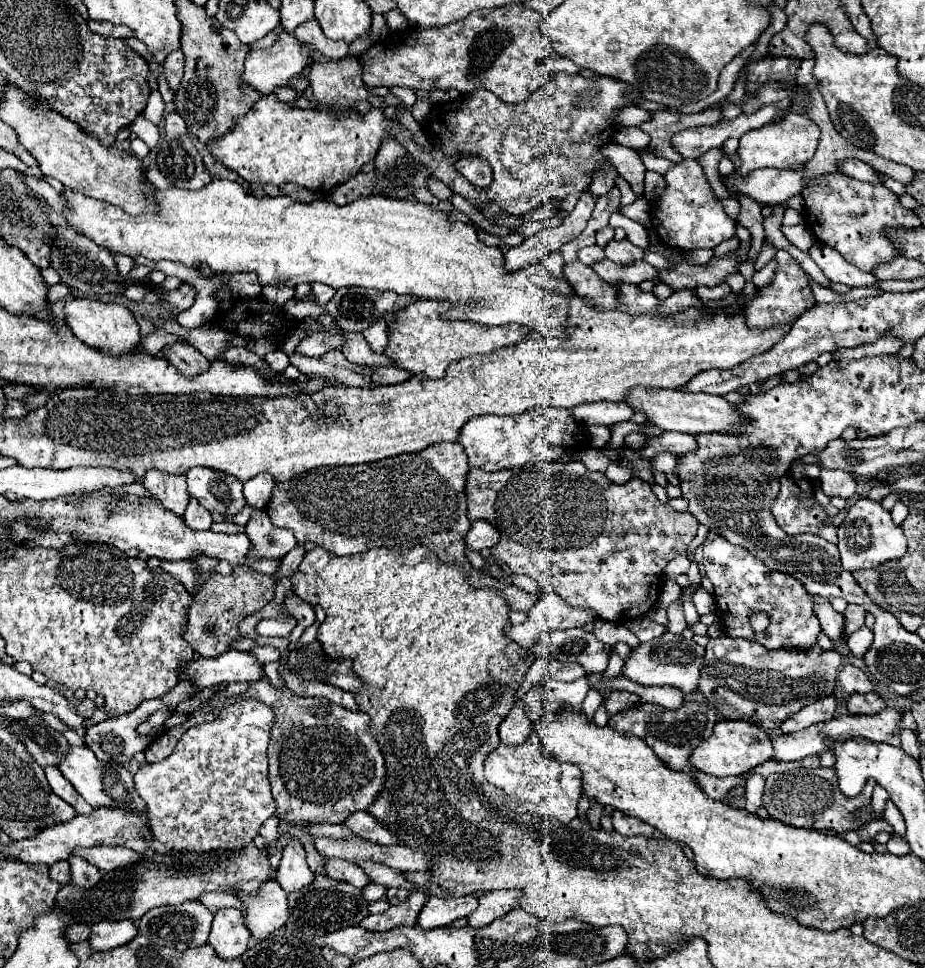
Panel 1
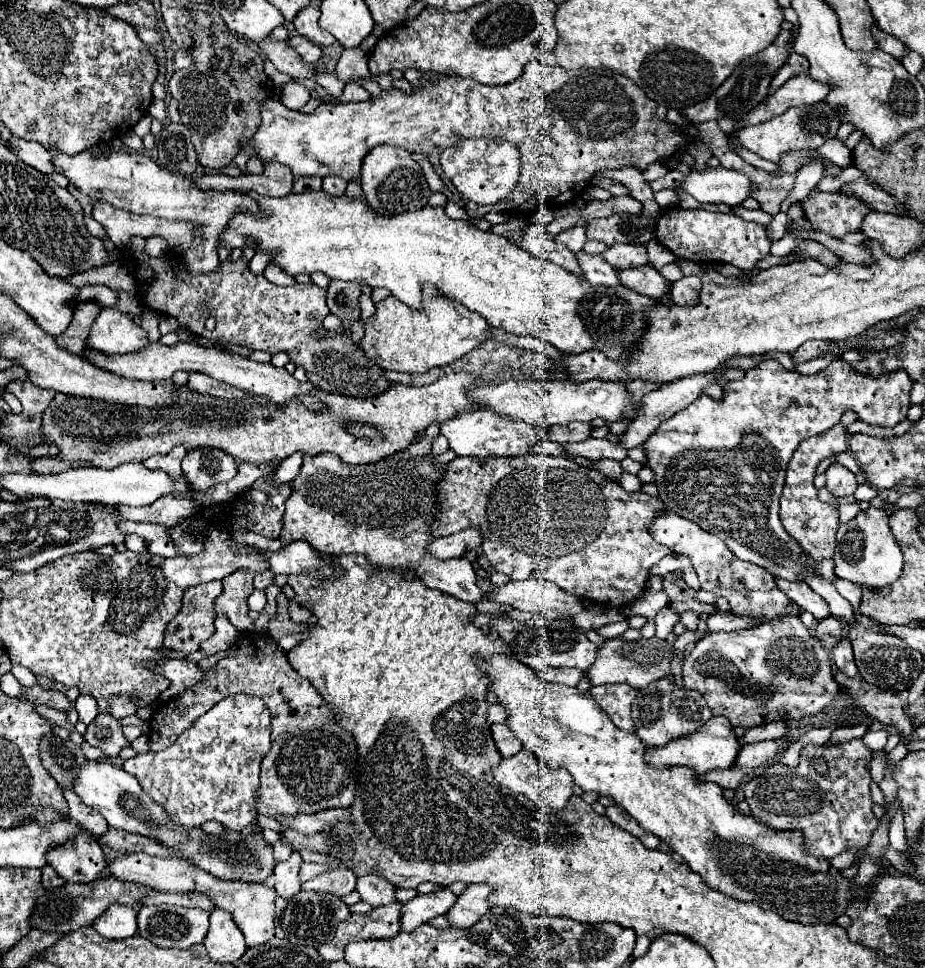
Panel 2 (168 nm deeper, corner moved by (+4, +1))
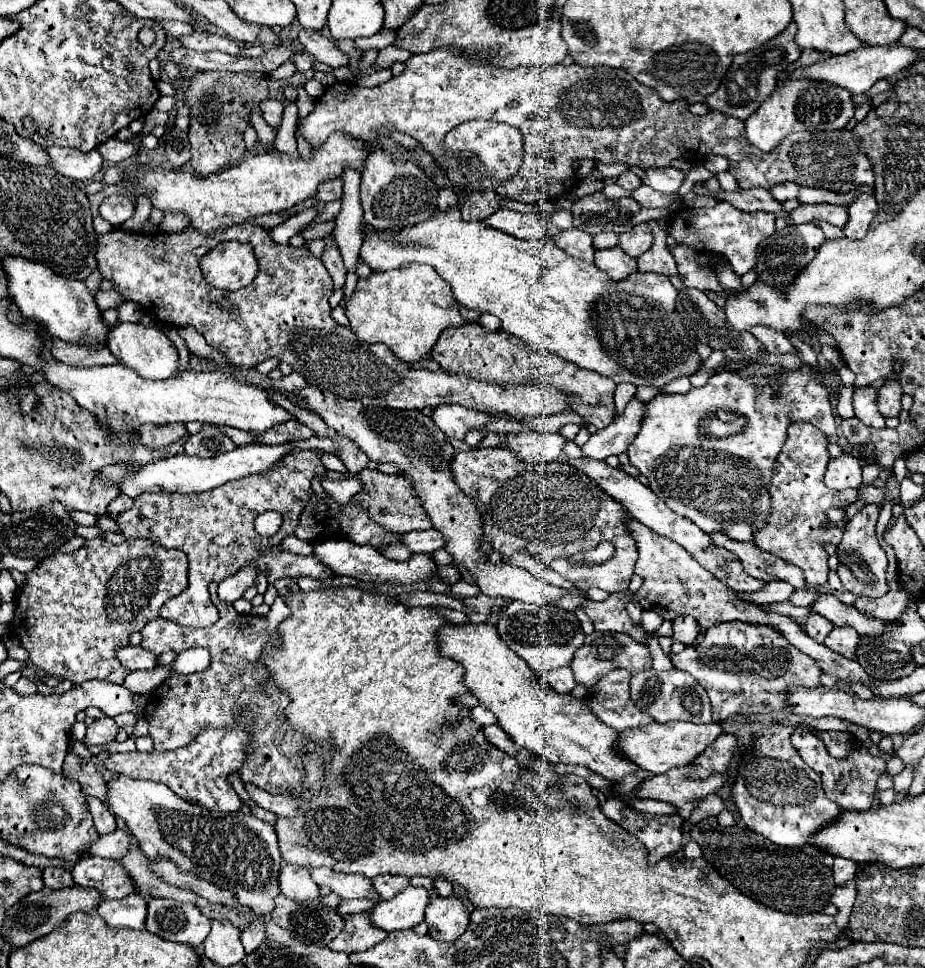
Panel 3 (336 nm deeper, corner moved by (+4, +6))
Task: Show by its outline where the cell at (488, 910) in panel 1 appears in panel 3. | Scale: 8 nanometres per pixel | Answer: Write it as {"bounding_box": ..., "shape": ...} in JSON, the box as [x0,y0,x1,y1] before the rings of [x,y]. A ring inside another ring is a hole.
{"bounding_box":[424,895,468,941],"shape":[[[456,895],[450,899],[436,897],[428,903],[424,921],[428,923],[428,935],[438,941],[456,941],[468,927],[468,911]]]}

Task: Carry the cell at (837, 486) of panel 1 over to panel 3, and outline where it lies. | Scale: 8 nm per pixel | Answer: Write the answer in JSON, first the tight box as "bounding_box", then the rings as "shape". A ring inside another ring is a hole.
{"bounding_box":[826,453,862,491],"shape":[[[842,453],[840,457],[830,459],[828,471],[826,471],[826,485],[830,489],[836,489],[836,491],[860,487],[862,485],[860,461],[850,453]]]}

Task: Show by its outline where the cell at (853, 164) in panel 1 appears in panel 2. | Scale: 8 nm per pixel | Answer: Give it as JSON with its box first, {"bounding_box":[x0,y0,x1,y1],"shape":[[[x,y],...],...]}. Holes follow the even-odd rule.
{"bounding_box":[780,158,826,213],"shape":[[[822,158],[804,164],[804,166],[798,170],[798,174],[796,174],[794,190],[792,190],[790,196],[782,202],[780,211],[787,213],[789,207],[794,204],[794,202],[800,202],[800,200],[806,196],[806,192],[810,192],[824,176],[826,176],[826,162],[824,162]]]}

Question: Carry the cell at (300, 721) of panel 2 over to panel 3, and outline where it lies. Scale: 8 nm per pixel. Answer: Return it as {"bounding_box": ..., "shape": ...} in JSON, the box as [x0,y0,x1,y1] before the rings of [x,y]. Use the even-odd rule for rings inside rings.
{"bounding_box":[142,583,334,793],"shape":[[[210,583],[210,597],[214,605],[220,605],[220,619],[214,627],[208,629],[188,629],[178,627],[176,623],[164,621],[162,617],[144,625],[142,647],[154,655],[174,651],[182,653],[197,645],[206,647],[212,655],[212,663],[202,673],[170,673],[168,679],[162,681],[160,687],[150,693],[148,705],[144,709],[144,717],[150,725],[150,735],[154,739],[156,751],[172,751],[190,745],[198,733],[206,727],[226,729],[234,727],[240,719],[242,707],[250,707],[252,719],[246,723],[252,731],[252,743],[246,749],[246,761],[240,767],[240,775],[244,783],[254,783],[268,793],[286,793],[290,789],[302,791],[310,787],[322,787],[322,767],[334,753],[330,745],[314,747],[310,739],[294,731],[290,723],[282,717],[286,709],[286,695],[268,681],[268,671],[258,663],[258,655],[266,641],[274,641],[276,627],[282,619],[290,617],[290,609],[282,597],[276,597],[272,609],[266,617],[258,615],[240,615],[230,603],[220,601],[216,589],[218,583]]]}

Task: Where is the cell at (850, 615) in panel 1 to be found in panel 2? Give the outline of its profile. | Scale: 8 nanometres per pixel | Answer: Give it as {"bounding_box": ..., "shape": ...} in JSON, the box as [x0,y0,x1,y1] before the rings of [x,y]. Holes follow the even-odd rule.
{"bounding_box":[816,616,842,648],"shape":[[[828,616],[826,620],[816,624],[816,638],[822,640],[828,648],[832,648],[834,644],[838,644],[838,640],[842,640],[842,620],[836,616]]]}

